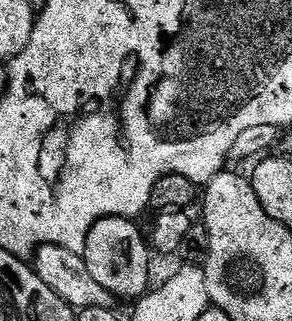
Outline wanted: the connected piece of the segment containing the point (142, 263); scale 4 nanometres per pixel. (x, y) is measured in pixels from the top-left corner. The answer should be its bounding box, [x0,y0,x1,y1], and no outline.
[84,218,150,300]

